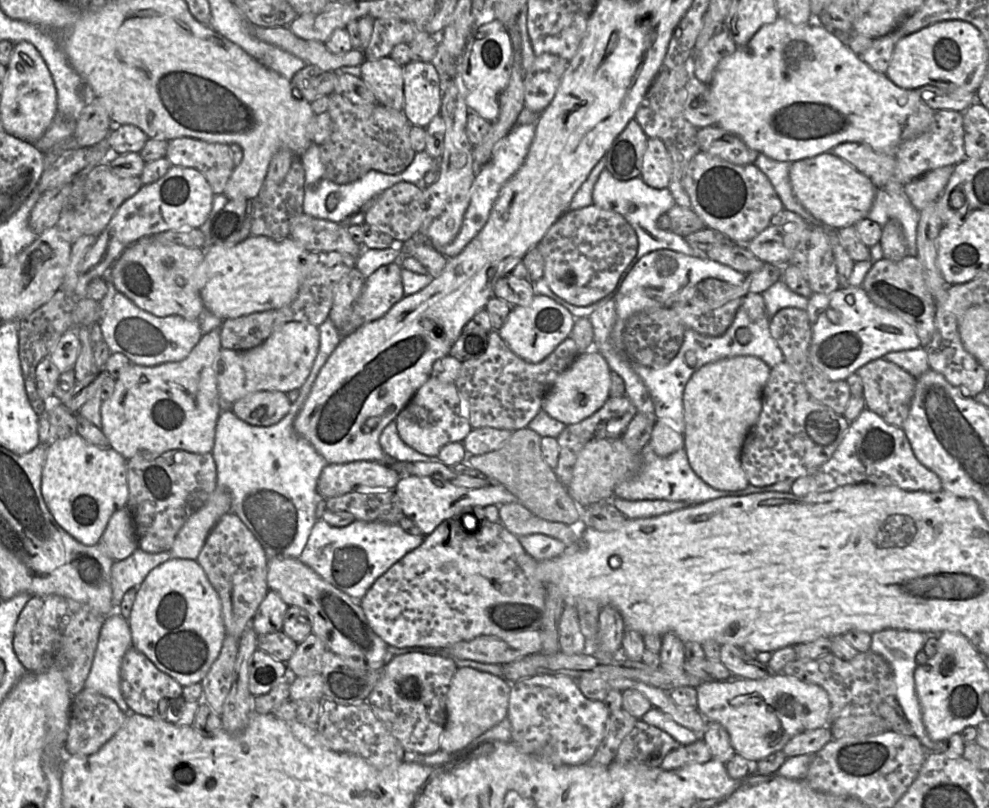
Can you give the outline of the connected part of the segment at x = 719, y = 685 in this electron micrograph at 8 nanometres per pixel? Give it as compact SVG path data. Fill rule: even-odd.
M783 673L763 679L741 679L731 676L727 681L702 681L696 690L697 710L707 721L720 723L727 730L736 753L748 760L759 761L782 750L794 736L829 726L830 700L827 692L817 684L806 683Z

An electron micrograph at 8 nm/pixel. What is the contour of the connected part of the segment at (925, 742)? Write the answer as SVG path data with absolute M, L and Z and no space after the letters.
M883 629L871 634L870 650L876 654L881 655L892 667L894 673L894 680L897 687L896 699L902 707L907 719L909 720L914 735L920 740L925 749L930 751L937 751L938 745L934 743L926 732L920 702L915 690L914 672L917 667L916 654L923 650L926 641L933 636L933 632L911 631L901 629Z

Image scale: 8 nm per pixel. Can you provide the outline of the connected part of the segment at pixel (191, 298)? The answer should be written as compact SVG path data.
M143 237L129 245L111 267L111 285L138 308L157 317L181 316L197 320L205 310L200 291L205 284L205 250L183 245L163 244L153 237Z

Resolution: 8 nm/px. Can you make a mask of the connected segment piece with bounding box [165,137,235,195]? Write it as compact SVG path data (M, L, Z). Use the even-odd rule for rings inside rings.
M191 137L168 141L165 157L173 166L190 167L200 171L215 195L224 193L235 167L229 145L208 143Z

